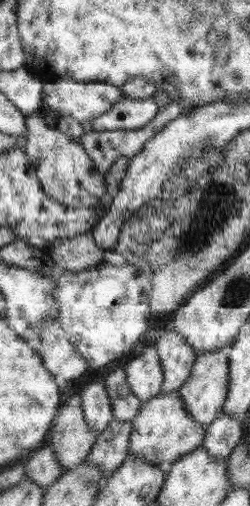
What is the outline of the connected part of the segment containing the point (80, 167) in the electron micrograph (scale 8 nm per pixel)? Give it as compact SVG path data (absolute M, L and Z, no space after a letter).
M39 111L26 116L26 129L28 133L22 147L40 179L44 192L74 209L99 204L107 191L104 176L97 171L93 160L74 136L47 125Z

